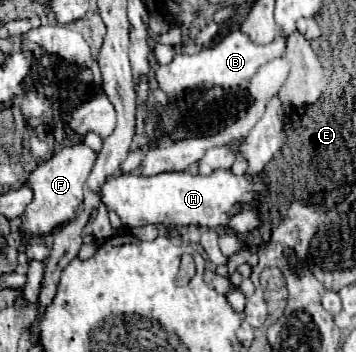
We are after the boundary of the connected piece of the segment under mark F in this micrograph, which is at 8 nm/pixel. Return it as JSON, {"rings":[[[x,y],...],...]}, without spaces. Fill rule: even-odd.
{"rings":[[[76,144],[76,146],[54,152],[54,156],[48,162],[40,164],[28,178],[28,186],[34,192],[34,198],[20,216],[22,218],[20,232],[28,236],[46,236],[54,228],[74,220],[78,206],[82,204],[84,184],[88,180],[88,174],[94,162],[96,162],[94,150],[90,150],[84,144]]]}

